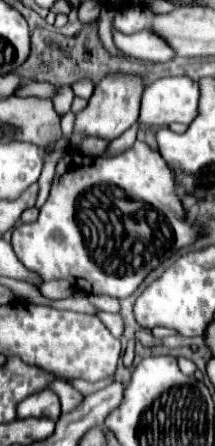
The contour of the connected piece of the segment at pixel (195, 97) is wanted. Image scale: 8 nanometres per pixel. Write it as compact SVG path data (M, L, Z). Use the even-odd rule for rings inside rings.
M189 76L179 78L161 78L155 80L141 98L141 116L139 122L151 126L169 126L173 122L191 124L199 112L199 84Z

